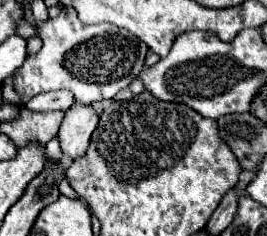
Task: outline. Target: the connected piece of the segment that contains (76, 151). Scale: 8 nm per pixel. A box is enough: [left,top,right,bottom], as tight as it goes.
[59,103,99,157]

